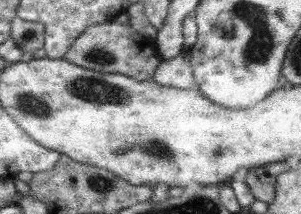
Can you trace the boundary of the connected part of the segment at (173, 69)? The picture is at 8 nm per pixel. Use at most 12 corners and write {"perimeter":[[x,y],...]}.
{"perimeter":[[184,57],[161,61],[153,80],[168,87],[191,88],[192,65]]}

